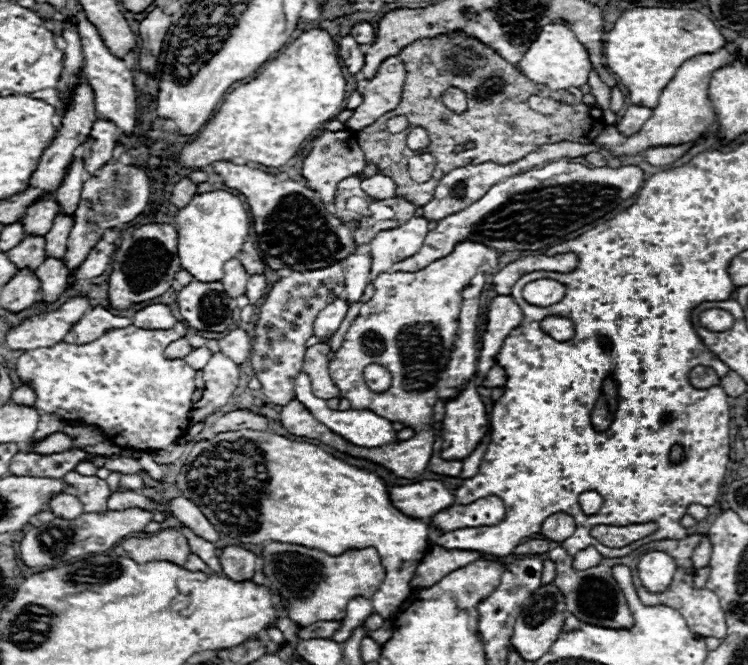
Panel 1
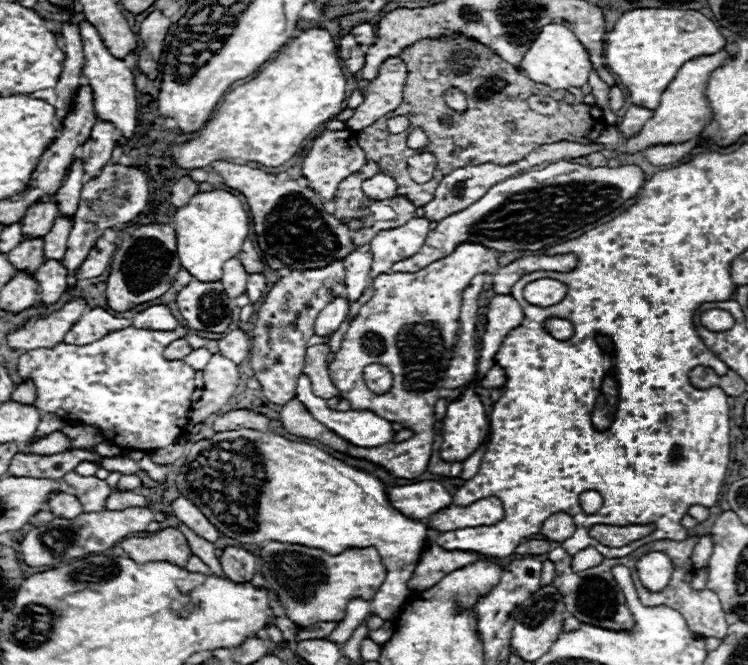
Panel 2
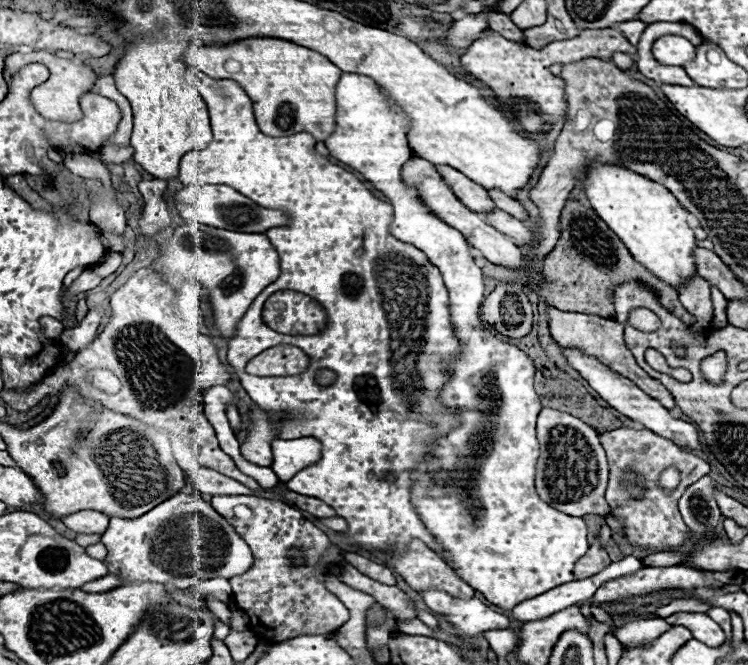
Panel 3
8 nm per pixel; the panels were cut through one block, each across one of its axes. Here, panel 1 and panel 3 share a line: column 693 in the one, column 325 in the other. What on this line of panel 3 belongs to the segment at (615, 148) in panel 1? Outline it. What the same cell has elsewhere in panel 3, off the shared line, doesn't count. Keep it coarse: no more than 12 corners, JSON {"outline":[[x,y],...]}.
{"outline":[[276,38],[192,46],[184,60],[234,80],[268,136],[336,128],[328,58]]}

